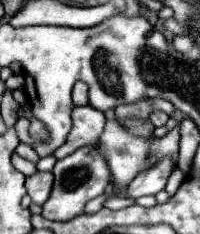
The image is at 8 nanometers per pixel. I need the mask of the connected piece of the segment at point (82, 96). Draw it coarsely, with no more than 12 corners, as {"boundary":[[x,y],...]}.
{"boundary":[[76,83],[72,91],[75,106],[88,103],[88,85]]}

